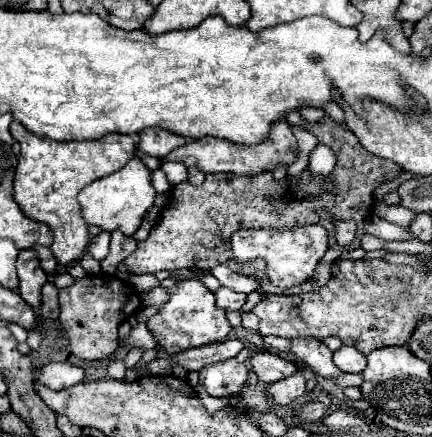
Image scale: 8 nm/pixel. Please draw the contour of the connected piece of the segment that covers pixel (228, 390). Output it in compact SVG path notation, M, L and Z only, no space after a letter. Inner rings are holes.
M236 358L200 370L200 382L210 396L236 396L248 378L246 364Z

